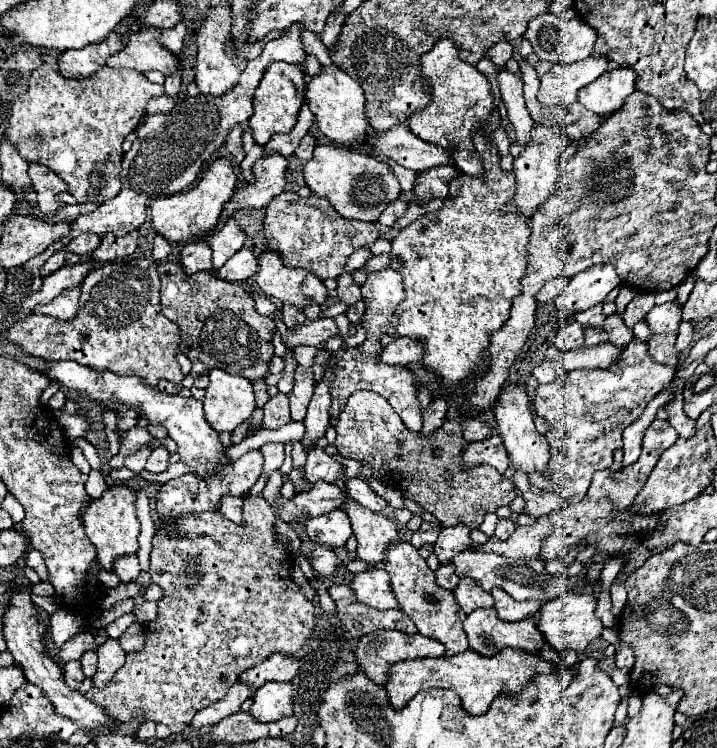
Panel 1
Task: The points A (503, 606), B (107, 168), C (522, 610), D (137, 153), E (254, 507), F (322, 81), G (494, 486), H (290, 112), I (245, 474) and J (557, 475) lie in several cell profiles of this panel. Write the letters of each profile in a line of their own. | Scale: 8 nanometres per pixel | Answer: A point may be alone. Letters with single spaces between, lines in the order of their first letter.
A C
B
D
E
F
G
H
I
J

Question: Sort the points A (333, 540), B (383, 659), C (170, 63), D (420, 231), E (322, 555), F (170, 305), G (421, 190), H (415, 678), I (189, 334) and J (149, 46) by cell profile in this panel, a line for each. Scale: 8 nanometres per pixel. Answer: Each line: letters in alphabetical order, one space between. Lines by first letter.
A
B
C J
D
E
F I
G
H

